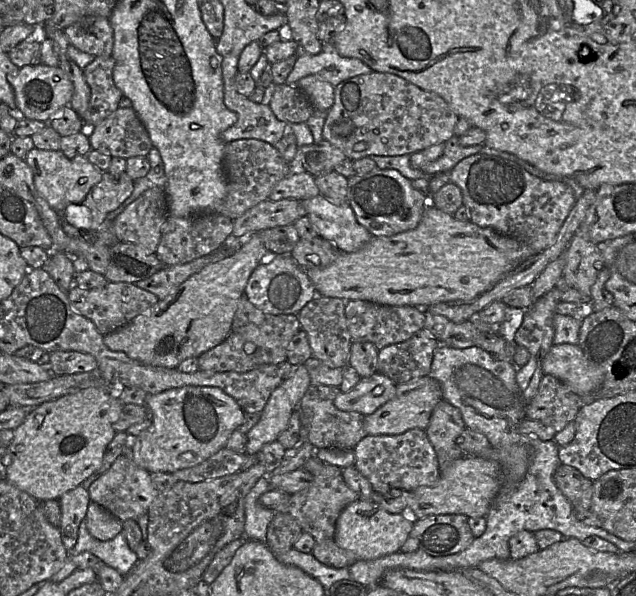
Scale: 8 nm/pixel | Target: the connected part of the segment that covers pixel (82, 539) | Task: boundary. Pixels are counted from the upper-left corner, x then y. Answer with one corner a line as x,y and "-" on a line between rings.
85,519
79,525
77,542
68,551
68,555
77,555
84,551
96,555
104,564
116,569
123,576
138,562
138,556
130,549
124,532
121,531
111,540
101,541
89,533

